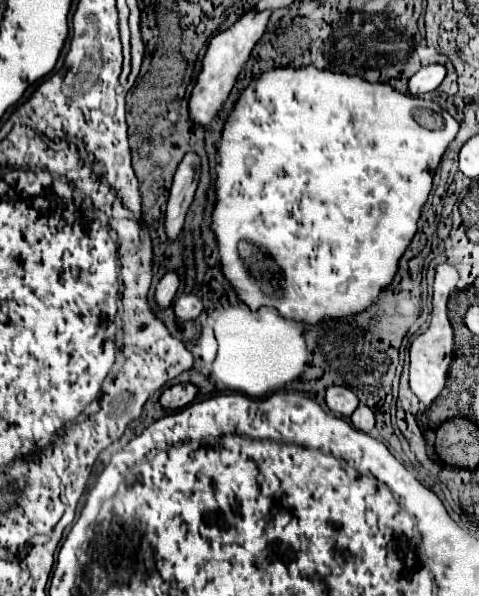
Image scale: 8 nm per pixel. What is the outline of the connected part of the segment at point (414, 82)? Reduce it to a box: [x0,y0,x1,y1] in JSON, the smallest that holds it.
[408,65,446,95]

